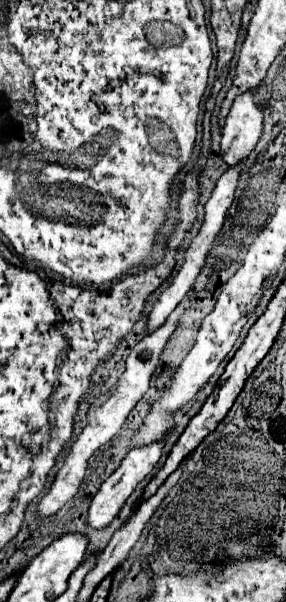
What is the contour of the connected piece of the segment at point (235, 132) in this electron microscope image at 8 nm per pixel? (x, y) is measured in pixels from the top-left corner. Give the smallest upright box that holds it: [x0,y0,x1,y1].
[222,92,264,166]

